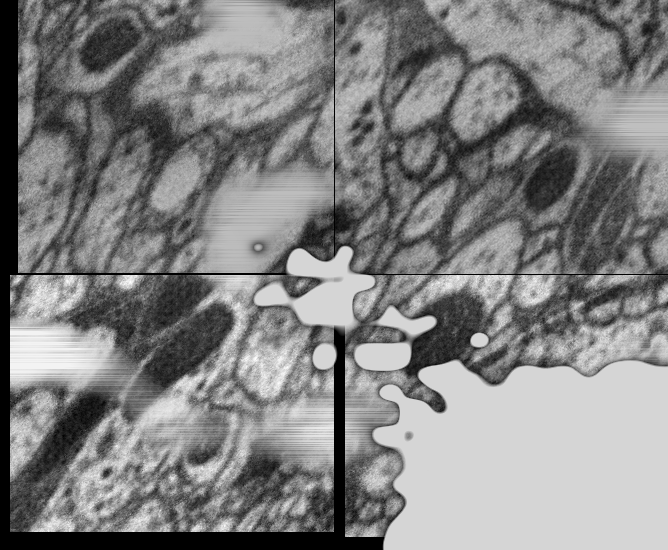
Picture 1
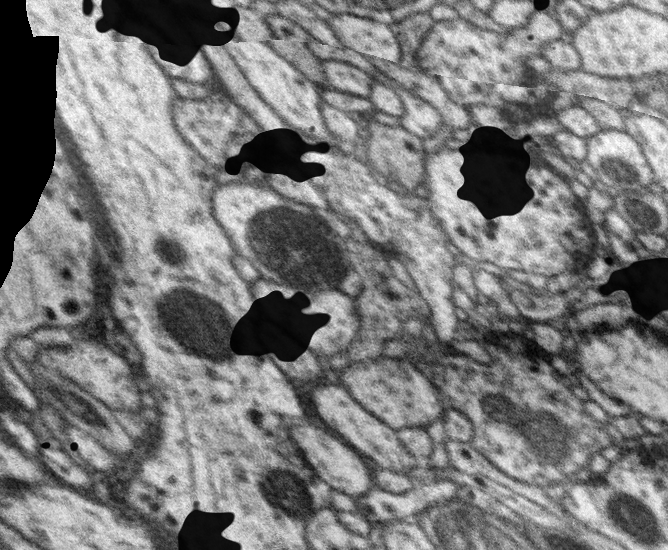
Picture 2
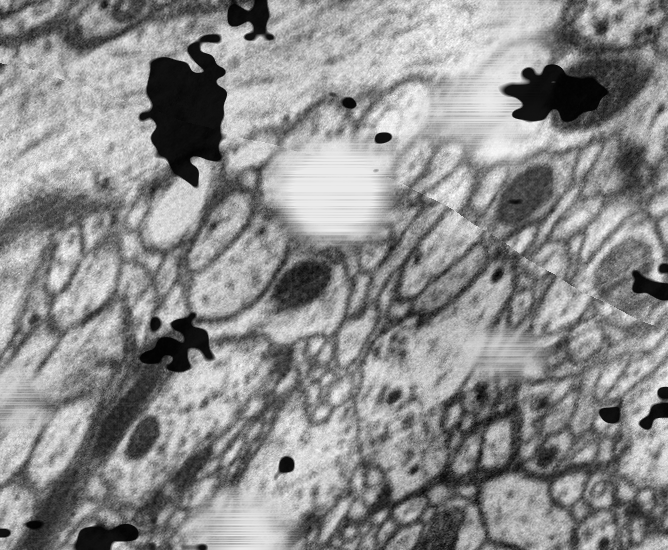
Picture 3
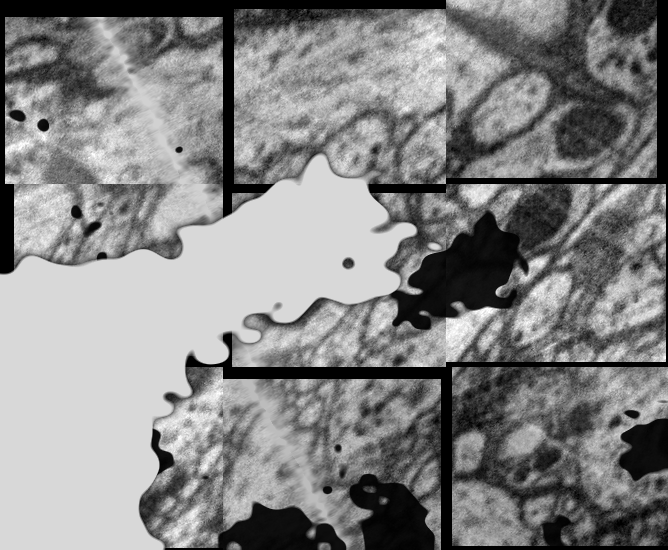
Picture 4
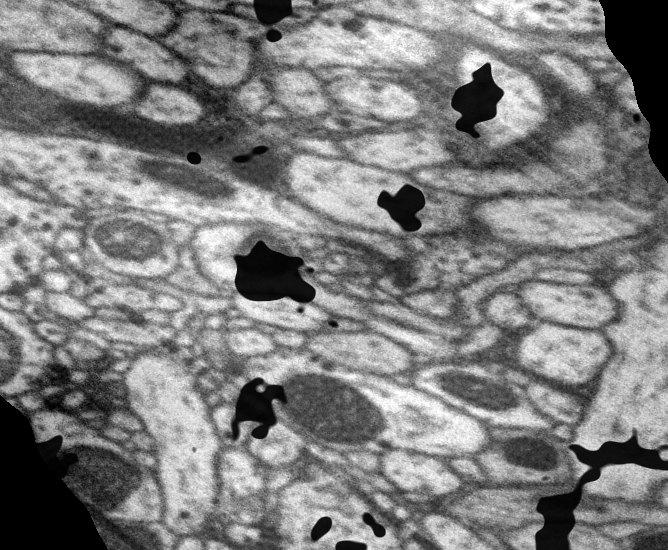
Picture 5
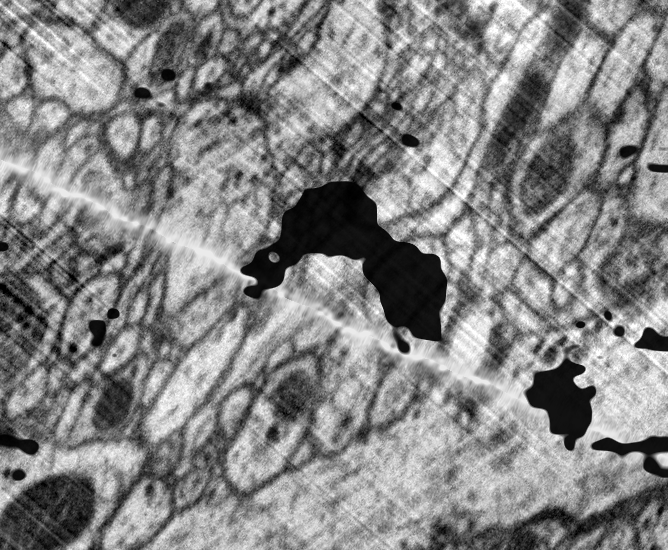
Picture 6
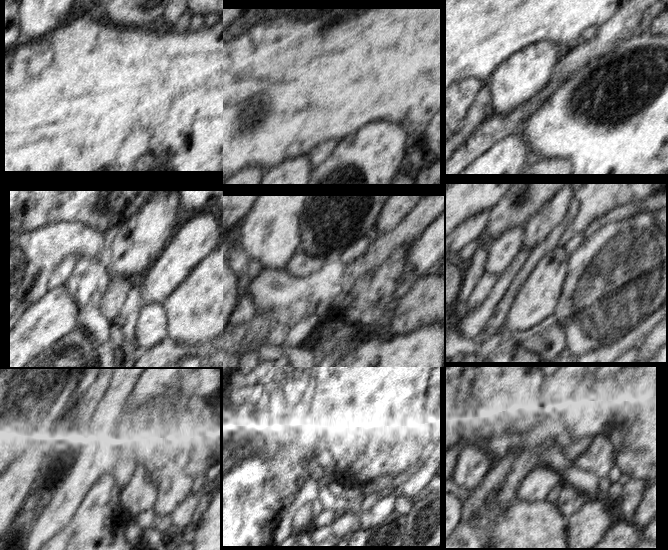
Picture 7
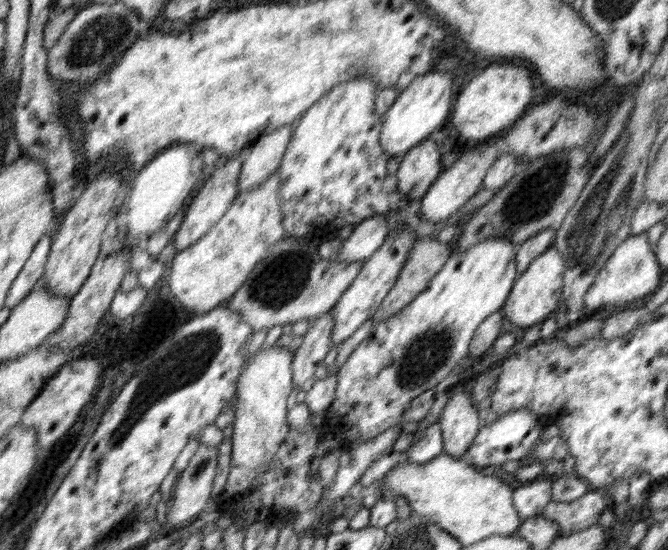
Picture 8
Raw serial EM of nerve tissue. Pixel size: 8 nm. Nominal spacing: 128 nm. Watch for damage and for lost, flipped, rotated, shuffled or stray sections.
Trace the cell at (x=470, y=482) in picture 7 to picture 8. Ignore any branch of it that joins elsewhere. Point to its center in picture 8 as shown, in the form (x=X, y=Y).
(x=460, y=425)

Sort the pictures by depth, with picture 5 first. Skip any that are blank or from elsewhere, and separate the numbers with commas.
5, 1, 8, 4, 3, 6, 7, 2

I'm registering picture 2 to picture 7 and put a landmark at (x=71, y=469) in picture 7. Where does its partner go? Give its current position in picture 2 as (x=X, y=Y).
(x=564, y=531)

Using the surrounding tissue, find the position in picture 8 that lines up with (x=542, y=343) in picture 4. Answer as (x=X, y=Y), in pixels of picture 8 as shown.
(x=540, y=328)

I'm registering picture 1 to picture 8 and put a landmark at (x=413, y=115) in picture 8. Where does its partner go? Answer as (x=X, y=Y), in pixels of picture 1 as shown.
(x=414, y=114)

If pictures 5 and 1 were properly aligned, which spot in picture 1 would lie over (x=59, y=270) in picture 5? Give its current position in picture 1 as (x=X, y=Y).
(x=203, y=509)

